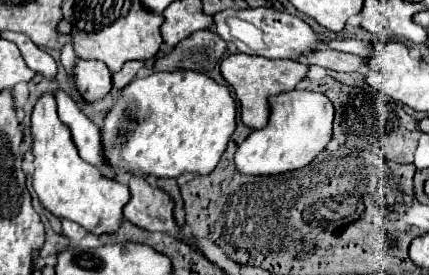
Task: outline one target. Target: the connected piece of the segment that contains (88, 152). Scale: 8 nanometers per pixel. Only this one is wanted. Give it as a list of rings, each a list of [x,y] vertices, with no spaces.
[[[59,90],[59,92],[55,92],[55,100],[57,100],[57,114],[59,114],[61,122],[69,128],[79,156],[85,162],[97,166],[101,172],[107,172],[107,166],[105,166],[105,160],[101,154],[99,128],[77,108],[77,104],[69,98],[69,94]]]

